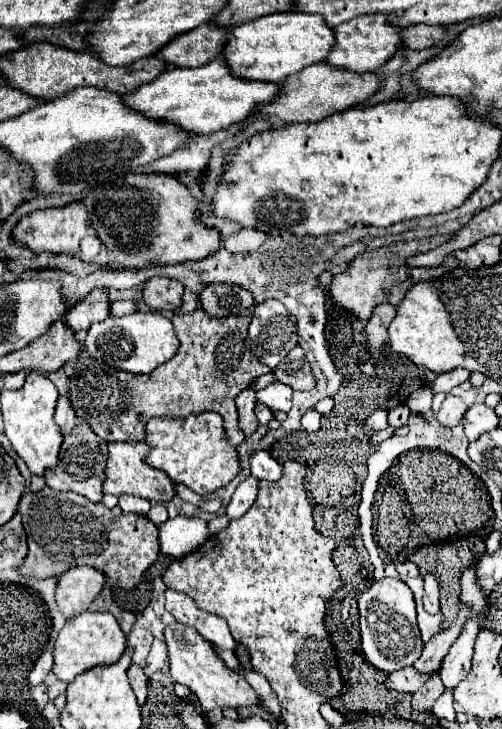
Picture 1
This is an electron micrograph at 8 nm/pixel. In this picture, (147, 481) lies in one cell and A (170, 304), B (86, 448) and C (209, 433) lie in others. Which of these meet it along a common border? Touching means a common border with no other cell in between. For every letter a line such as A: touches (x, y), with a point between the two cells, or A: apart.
A: apart
B: touches (105, 469)
C: touches (156, 467)

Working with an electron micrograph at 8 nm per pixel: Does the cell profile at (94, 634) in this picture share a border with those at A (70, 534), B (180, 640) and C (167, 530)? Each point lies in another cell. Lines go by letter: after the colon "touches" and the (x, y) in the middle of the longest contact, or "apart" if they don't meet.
A: touches (113, 617)
B: apart
C: apart

